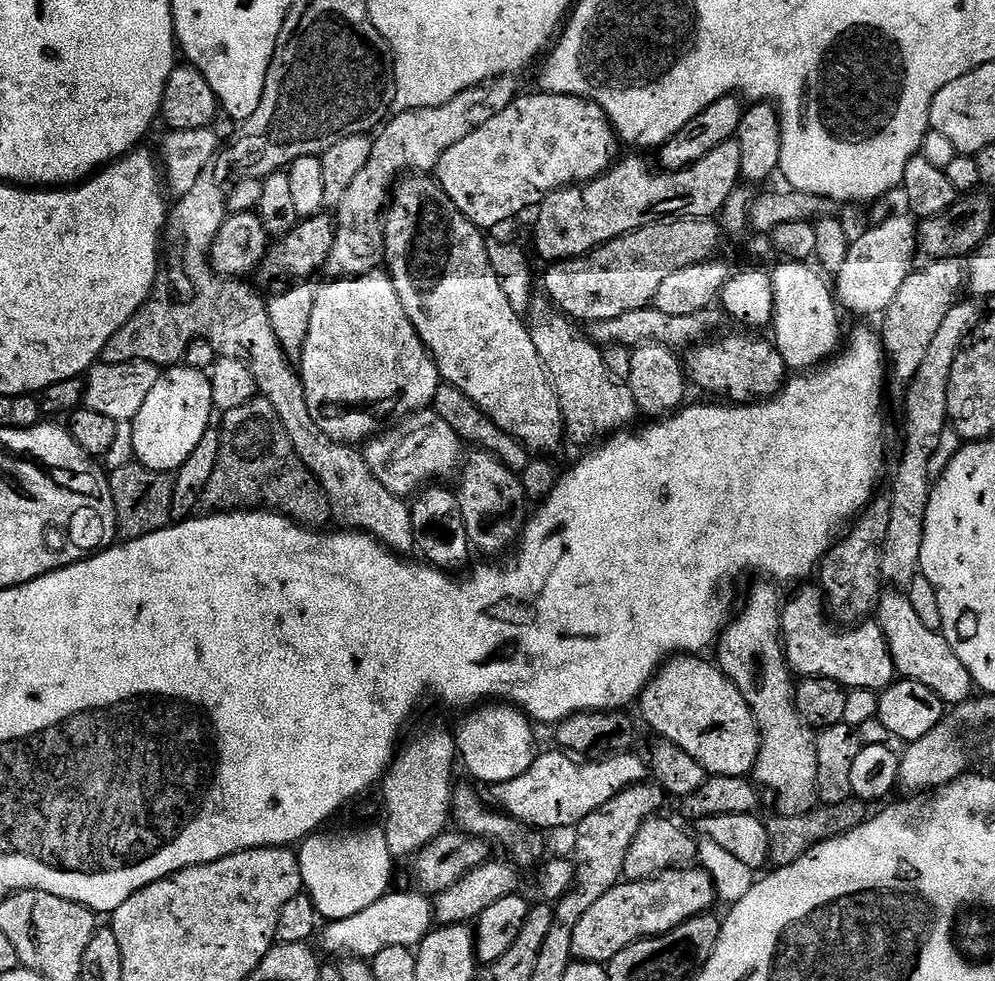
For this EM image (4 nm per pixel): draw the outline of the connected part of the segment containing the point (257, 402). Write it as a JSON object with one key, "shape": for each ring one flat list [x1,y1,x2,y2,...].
{"shape":[[257,398,246,402,246,406,238,406,238,410,223,413,222,419,218,424,218,466,214,466,210,482,206,482,199,507,208,514,264,509,287,516,303,527,323,529,327,525,324,523,332,520,326,490,298,458,286,426,274,414,274,406]]}

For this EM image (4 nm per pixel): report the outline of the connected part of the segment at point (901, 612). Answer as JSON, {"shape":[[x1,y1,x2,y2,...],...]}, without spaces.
{"shape":[[885,591,874,616,882,626,882,634,886,634,894,666,903,679,930,686,930,690,934,690,934,694,938,694,938,698,942,698,948,706,959,706,973,699,974,685,970,670,966,670,958,654,950,650,950,642,946,642,943,632,930,630,930,626,922,623,922,618,918,618,914,606,910,606,910,598,903,591]]}

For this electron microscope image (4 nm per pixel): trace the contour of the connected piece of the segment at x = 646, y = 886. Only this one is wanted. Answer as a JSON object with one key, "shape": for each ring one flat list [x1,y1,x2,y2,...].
{"shape":[[677,866,667,868,666,871,651,876,649,880,630,880,621,882,611,888,586,914,574,929,573,957,577,961,586,964,607,965,622,950,626,950,639,940,647,940,649,936,665,936,667,932,673,932,678,926,682,926,687,920,695,916,703,916,709,911,712,903,717,903,716,887,710,878,710,874,699,866]]}

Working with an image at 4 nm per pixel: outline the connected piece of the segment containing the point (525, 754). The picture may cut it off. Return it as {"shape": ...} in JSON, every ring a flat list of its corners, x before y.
{"shape":[[492,702,487,706,480,706,469,711,465,716,468,717,465,718,460,732,458,731,458,756,463,767,464,764,468,767,469,774,474,779,481,780,484,786,510,782,514,778,518,778,518,774,527,770,532,761,536,759,538,747,536,748,536,740,532,737,533,725,530,723,529,717,525,716,519,708,507,702]]}

